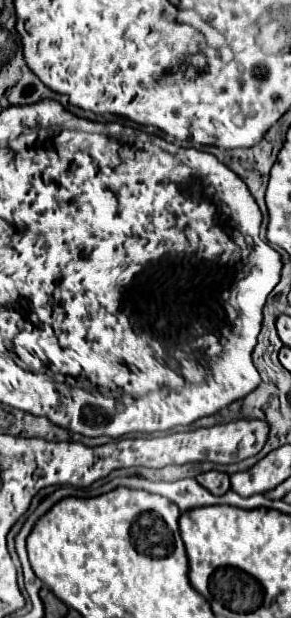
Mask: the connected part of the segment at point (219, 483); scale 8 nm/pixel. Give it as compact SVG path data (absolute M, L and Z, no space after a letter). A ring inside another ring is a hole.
M217 470L199 474L199 476L197 476L197 482L201 482L201 486L205 486L205 488L207 488L209 492L213 492L213 494L225 494L225 492L231 488L229 474L217 472Z

